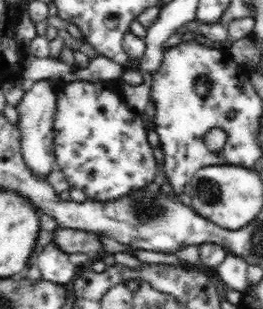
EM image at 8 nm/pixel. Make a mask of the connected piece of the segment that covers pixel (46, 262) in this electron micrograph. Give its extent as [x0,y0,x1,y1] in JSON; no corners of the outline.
[35,241,79,286]

